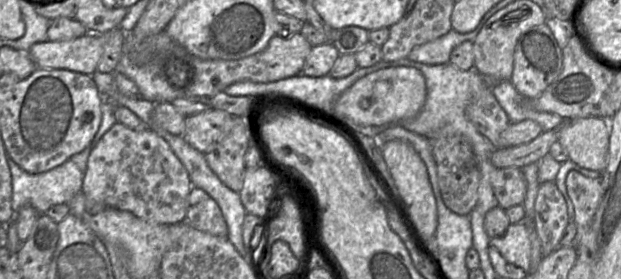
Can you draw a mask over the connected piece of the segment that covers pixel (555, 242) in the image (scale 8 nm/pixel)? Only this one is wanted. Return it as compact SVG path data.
M554 181L540 184L535 200L533 226L542 245L544 256L560 247L570 223L566 200Z

